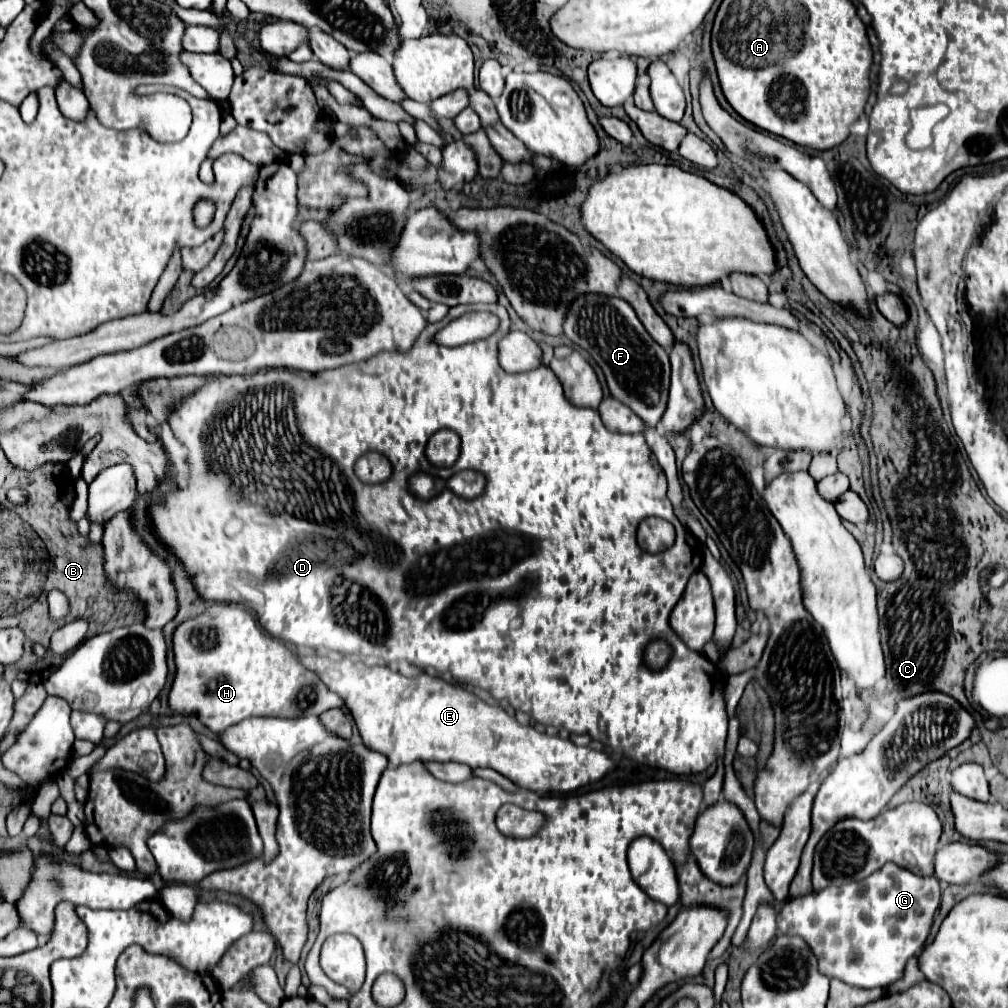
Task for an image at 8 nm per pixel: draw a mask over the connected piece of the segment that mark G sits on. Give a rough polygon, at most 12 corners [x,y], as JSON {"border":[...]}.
{"border":[[887,863],[789,899],[821,973],[887,987],[919,955],[935,877]]}

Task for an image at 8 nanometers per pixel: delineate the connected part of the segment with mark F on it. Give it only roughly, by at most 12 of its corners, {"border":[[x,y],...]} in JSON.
{"border":[[577,295],[563,331],[649,427],[669,357],[625,299]]}

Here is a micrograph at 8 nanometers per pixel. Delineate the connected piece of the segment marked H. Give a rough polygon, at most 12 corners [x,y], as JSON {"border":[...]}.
{"border":[[249,611],[177,625],[169,707],[213,733],[343,707]]}

